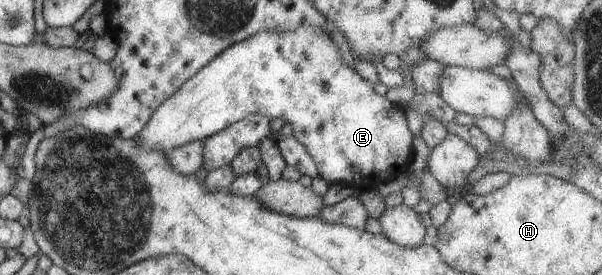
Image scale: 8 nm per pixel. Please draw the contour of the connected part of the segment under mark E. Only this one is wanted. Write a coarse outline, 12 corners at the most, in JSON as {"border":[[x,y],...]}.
{"border":[[329,33],[223,51],[134,138],[169,153],[281,117],[327,184],[408,173],[403,108]]}

